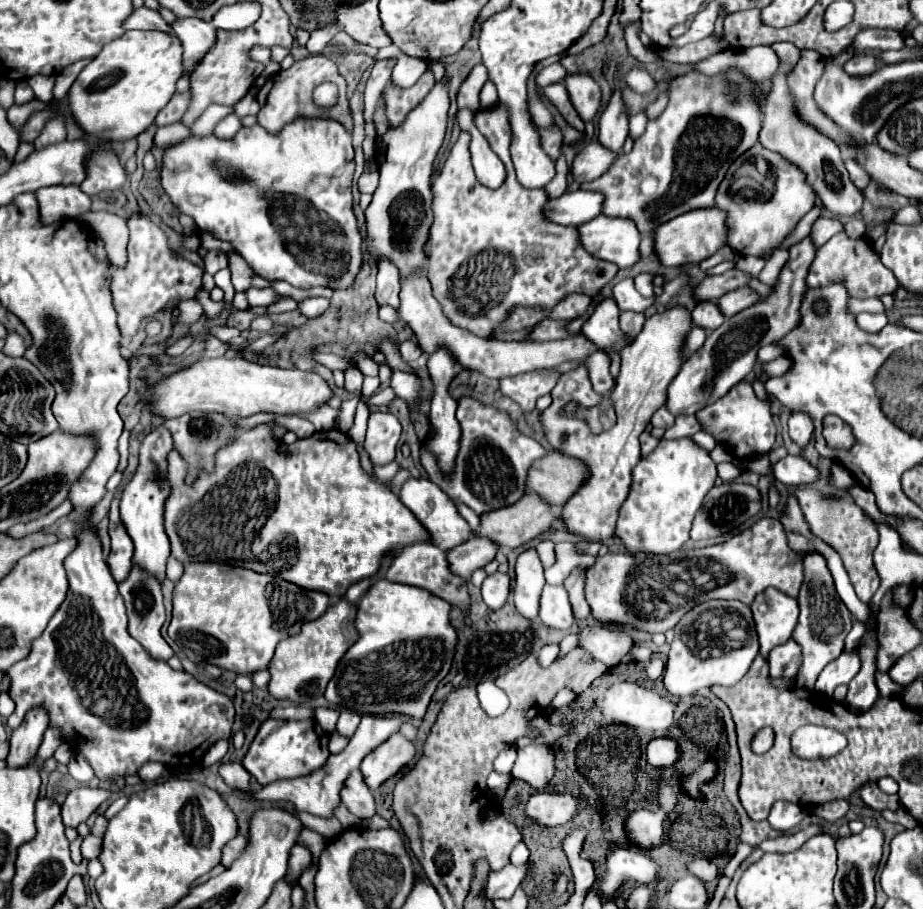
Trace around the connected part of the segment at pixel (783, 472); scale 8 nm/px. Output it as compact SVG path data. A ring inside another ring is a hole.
M794 455L780 459L776 465L772 465L772 471L774 471L774 479L784 485L802 485L818 479L816 467L812 467L802 457L794 457Z

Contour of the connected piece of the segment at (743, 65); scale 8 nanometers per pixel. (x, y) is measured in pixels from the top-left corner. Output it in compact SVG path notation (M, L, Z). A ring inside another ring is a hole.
M764 45L748 47L748 49L728 49L716 55L710 55L694 65L696 71L704 75L716 75L720 71L738 69L758 81L772 79L780 69L780 57Z

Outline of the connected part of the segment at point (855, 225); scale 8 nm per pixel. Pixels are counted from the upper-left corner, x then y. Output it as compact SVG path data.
M850 217L844 221L844 231L852 237L852 239L858 239L858 237L864 237L866 235L866 221L862 217Z

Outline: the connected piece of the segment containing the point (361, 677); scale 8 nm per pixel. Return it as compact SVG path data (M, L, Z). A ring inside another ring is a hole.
M376 579L358 605L360 639L338 663L324 697L360 715L400 713L422 719L456 653L458 633L450 623L450 609L450 603L426 589Z

